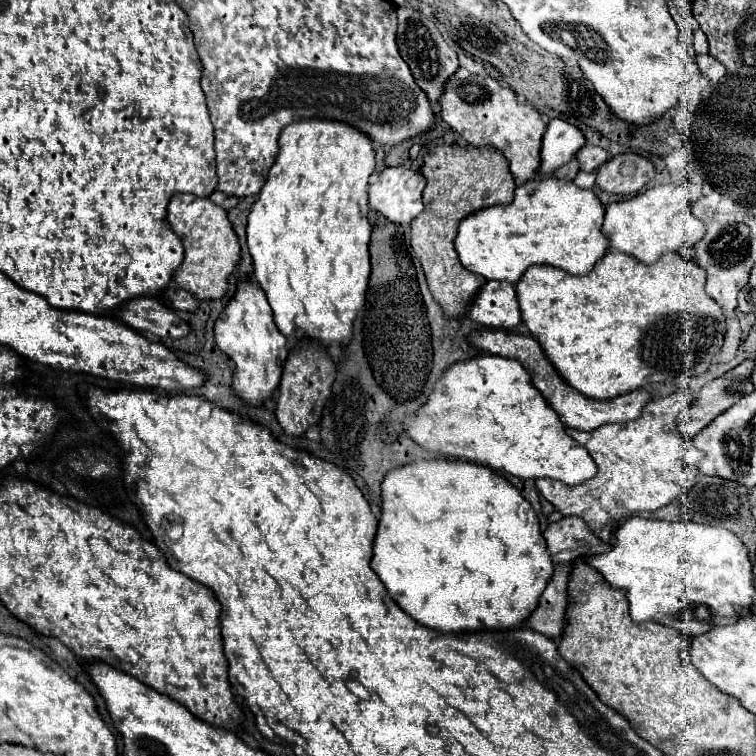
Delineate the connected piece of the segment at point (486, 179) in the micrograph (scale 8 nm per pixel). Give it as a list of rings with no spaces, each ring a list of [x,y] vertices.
[[[437,145],[425,155],[421,173],[427,181],[423,191],[423,213],[411,223],[411,247],[417,253],[421,267],[427,277],[429,291],[433,299],[443,309],[443,315],[449,319],[463,317],[479,287],[485,279],[467,271],[457,257],[455,237],[457,227],[463,217],[487,209],[491,205],[509,205],[513,201],[515,179],[509,173],[507,159],[493,147],[459,147],[459,145]]]

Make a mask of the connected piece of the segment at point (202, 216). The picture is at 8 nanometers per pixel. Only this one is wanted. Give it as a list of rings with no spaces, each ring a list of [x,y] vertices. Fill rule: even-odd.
[[[177,193],[169,201],[169,225],[179,235],[185,247],[185,259],[175,271],[175,283],[193,293],[199,301],[203,299],[221,299],[229,289],[229,277],[241,263],[241,249],[227,211],[215,205],[211,199],[193,199],[189,193]]]

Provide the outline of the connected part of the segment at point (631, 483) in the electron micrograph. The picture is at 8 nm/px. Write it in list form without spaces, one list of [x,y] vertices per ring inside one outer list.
[[[675,391],[649,403],[635,421],[603,425],[591,433],[567,429],[567,433],[595,459],[597,475],[575,487],[555,479],[537,479],[537,489],[561,515],[577,515],[599,539],[611,539],[613,529],[625,517],[633,513],[653,513],[697,485],[697,463],[703,459],[703,451],[685,441],[677,427],[677,415],[687,409],[689,403],[689,393]]]

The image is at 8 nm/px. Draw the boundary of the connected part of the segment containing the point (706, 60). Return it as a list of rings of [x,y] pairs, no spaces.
[[[697,55],[697,67],[696,70],[701,69],[701,73],[711,81],[711,83],[717,83],[723,75],[725,75],[725,67],[713,59],[711,55]]]

